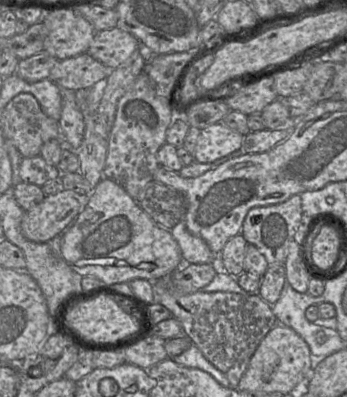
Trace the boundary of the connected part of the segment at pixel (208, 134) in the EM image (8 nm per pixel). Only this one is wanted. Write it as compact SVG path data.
M222 123L211 124L200 131L193 153L194 161L212 163L241 149L243 135Z

